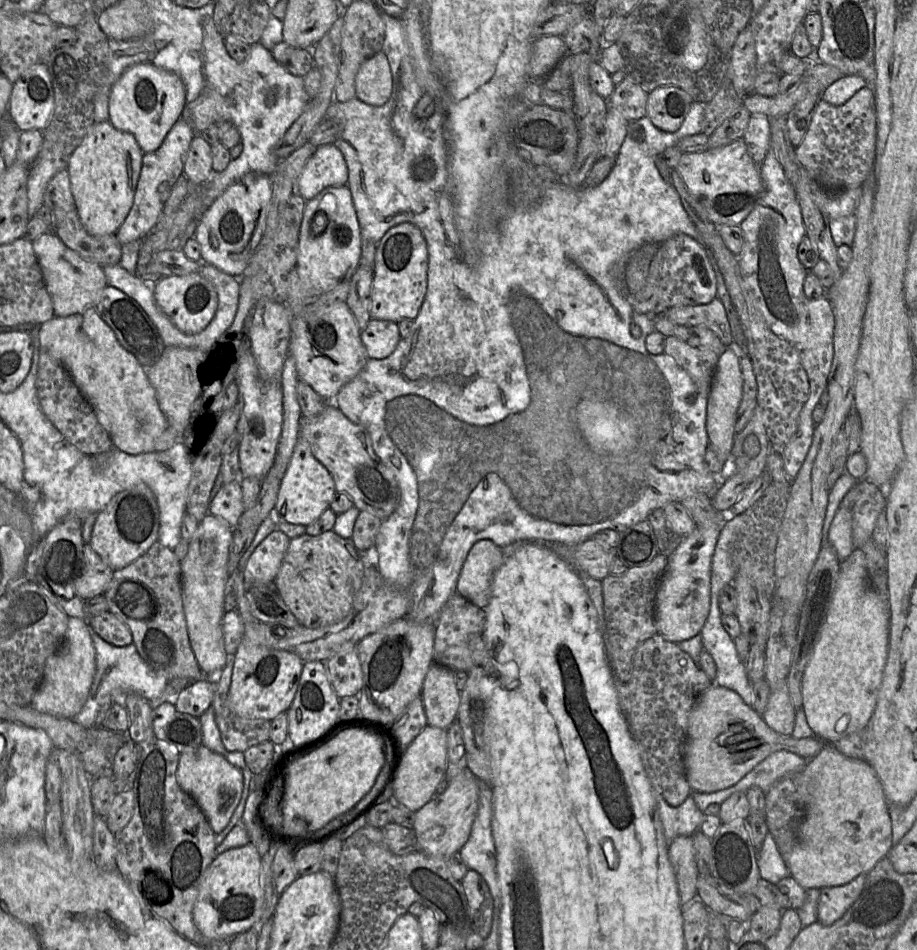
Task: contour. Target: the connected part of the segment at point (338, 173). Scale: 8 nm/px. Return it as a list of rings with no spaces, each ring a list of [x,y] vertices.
[[[326,144],[316,148],[305,164],[296,181],[296,192],[308,201],[325,188],[346,185],[348,175],[342,152],[334,144]]]

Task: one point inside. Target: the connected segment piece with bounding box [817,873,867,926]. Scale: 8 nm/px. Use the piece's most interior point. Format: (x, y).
(834, 901)

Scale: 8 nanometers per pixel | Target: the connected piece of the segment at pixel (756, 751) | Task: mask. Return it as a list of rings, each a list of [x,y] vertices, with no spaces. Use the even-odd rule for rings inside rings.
[[[711,684],[697,697],[689,713],[684,767],[692,791],[711,793],[737,784],[772,752],[788,750],[811,759],[826,747],[833,746],[817,737],[796,739],[775,732],[735,691]]]

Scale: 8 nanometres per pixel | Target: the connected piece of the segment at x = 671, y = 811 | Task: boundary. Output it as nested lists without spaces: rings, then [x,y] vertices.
[[[653,784],[652,788],[667,845],[675,837],[692,836],[699,830],[704,813],[697,807],[691,795],[679,806],[671,806]]]

